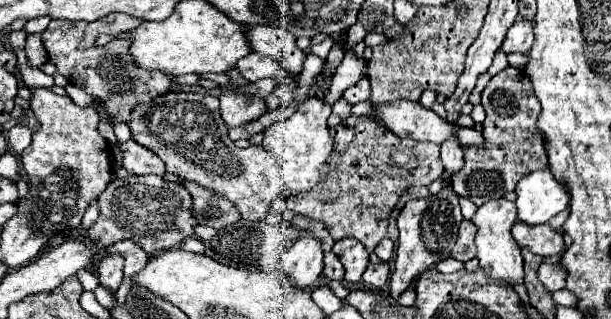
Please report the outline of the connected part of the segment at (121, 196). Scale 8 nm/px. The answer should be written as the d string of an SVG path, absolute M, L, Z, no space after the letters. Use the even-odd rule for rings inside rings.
M130 175L126 179L112 179L104 193L98 197L100 217L88 229L90 241L96 247L108 247L116 241L130 239L148 255L162 253L178 247L184 239L194 235L196 219L192 219L192 197L182 183L168 183L158 175Z

